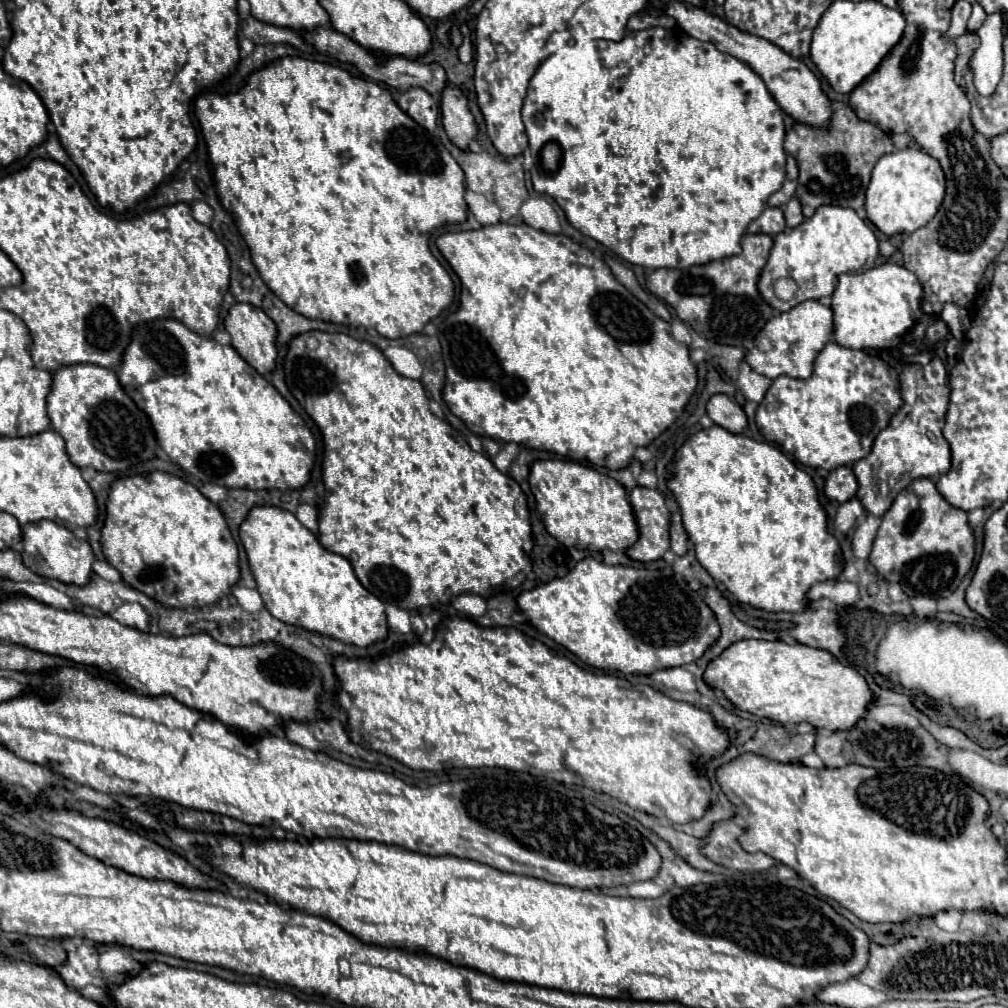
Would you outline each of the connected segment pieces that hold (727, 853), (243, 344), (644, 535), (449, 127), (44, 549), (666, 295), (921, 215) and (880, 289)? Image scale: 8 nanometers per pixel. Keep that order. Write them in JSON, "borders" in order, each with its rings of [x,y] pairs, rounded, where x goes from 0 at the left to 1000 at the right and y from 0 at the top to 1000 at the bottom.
{"borders":[[[[715,814],[707,820],[703,830],[699,830],[699,840],[695,842],[705,854],[731,862],[731,864],[759,864],[771,858],[771,854],[759,846],[741,846],[733,838],[733,828],[737,828],[739,820],[725,814]]],[[[235,301],[223,316],[223,326],[231,334],[231,344],[237,352],[261,374],[267,374],[275,358],[271,316],[257,305]]],[[[630,483],[624,489],[632,519],[634,537],[624,543],[622,551],[630,557],[654,557],[664,545],[664,517],[666,507],[660,501],[658,491],[652,485]]],[[[441,86],[438,112],[439,112],[439,126],[447,142],[451,142],[457,150],[463,150],[465,142],[473,136],[473,124],[463,106],[463,96],[455,88]]],[[[37,517],[23,523],[23,559],[35,566],[41,572],[57,574],[61,578],[72,578],[82,580],[86,574],[90,574],[94,551],[90,547],[90,541],[82,535],[76,537],[76,533],[63,521],[57,521],[53,517]]],[[[741,231],[735,237],[735,245],[735,253],[701,263],[689,263],[684,267],[650,267],[642,275],[642,287],[664,301],[672,309],[672,314],[699,336],[713,342],[737,342],[739,336],[749,336],[757,322],[769,313],[769,307],[759,301],[751,287],[753,273],[767,245],[767,235]]],[[[894,148],[876,154],[864,174],[858,207],[864,221],[878,233],[906,231],[920,223],[934,205],[938,193],[938,174],[932,160],[914,148]]],[[[876,261],[858,271],[836,271],[832,283],[824,295],[824,305],[828,311],[828,338],[842,346],[886,346],[892,344],[898,330],[902,330],[908,320],[918,313],[914,307],[916,287],[908,271],[900,269],[890,261]]]]}

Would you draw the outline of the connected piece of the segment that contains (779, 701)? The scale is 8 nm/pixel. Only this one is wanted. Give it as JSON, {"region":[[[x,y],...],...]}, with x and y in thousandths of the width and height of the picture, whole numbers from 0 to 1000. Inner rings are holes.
{"region":[[[751,634],[727,638],[703,658],[699,676],[707,684],[715,684],[735,705],[773,715],[775,719],[799,715],[811,723],[822,725],[844,725],[868,693],[860,676],[856,678],[856,670],[852,670],[848,662],[832,658],[822,646],[795,638],[781,640]]]}

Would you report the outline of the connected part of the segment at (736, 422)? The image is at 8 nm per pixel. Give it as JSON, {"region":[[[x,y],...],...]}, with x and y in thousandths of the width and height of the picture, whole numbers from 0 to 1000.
{"region":[[[707,392],[701,400],[701,412],[707,416],[709,422],[725,430],[737,430],[741,426],[739,408],[721,392]]]}

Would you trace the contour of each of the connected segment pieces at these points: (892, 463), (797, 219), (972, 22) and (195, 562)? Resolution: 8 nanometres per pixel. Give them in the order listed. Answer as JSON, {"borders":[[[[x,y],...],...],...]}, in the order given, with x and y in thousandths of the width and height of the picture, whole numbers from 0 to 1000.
{"borders":[[[[926,354],[922,362],[902,362],[894,370],[892,380],[896,404],[888,410],[882,424],[870,432],[864,449],[846,461],[848,473],[852,477],[850,495],[856,499],[860,509],[870,513],[884,503],[888,493],[904,477],[912,473],[926,473],[928,477],[943,463],[941,439],[934,430],[941,402],[939,368],[936,360]]],[[[787,195],[787,197],[777,205],[777,209],[779,209],[779,217],[781,217],[781,225],[783,225],[783,227],[791,225],[791,223],[797,219],[797,211],[795,211],[795,201],[793,201],[793,197]]],[[[965,3],[965,13],[963,13],[963,17],[961,17],[959,29],[961,29],[961,31],[969,31],[969,29],[975,25],[977,17],[979,17],[979,13],[975,11],[975,7],[969,5],[969,3]]],[[[154,467],[150,473],[140,473],[140,471],[132,471],[132,473],[122,473],[118,477],[114,477],[108,485],[108,497],[106,497],[106,515],[104,515],[104,523],[100,527],[100,539],[102,539],[102,549],[108,555],[108,559],[122,570],[122,576],[128,578],[132,584],[144,588],[146,592],[162,598],[164,602],[172,602],[172,604],[188,604],[188,602],[203,602],[203,600],[211,600],[215,598],[219,592],[229,590],[229,584],[235,580],[237,576],[237,545],[235,539],[225,523],[225,517],[217,505],[217,501],[209,499],[203,491],[199,491],[199,487],[178,475],[176,471],[168,471],[168,469],[160,469]]]]}

